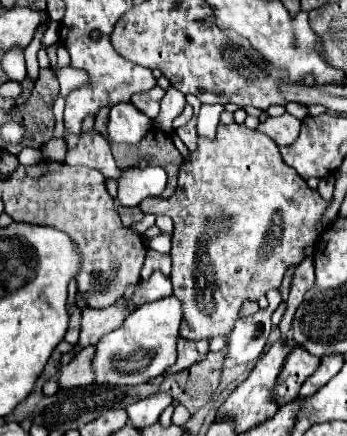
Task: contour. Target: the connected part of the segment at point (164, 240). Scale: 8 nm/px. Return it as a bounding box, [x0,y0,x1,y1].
[143,219,173,253]

